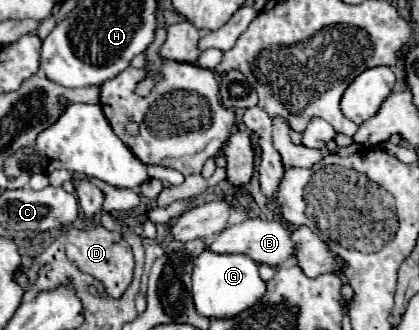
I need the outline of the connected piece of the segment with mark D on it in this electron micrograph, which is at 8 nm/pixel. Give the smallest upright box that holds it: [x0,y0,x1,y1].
[64,226,134,300]

